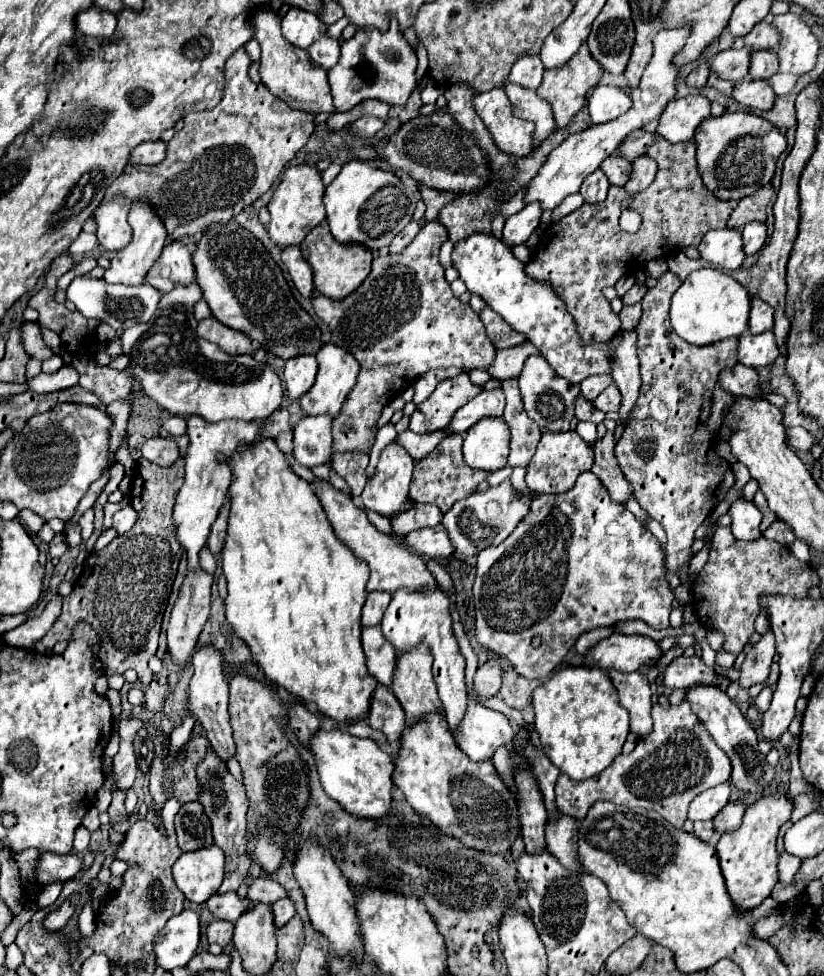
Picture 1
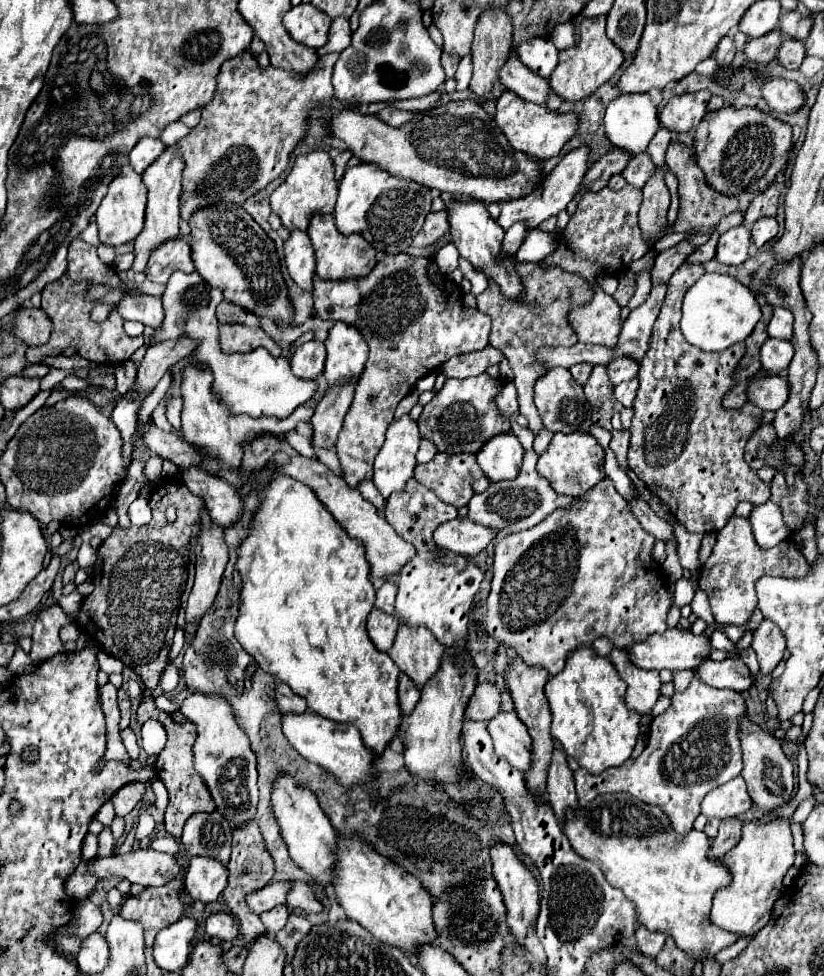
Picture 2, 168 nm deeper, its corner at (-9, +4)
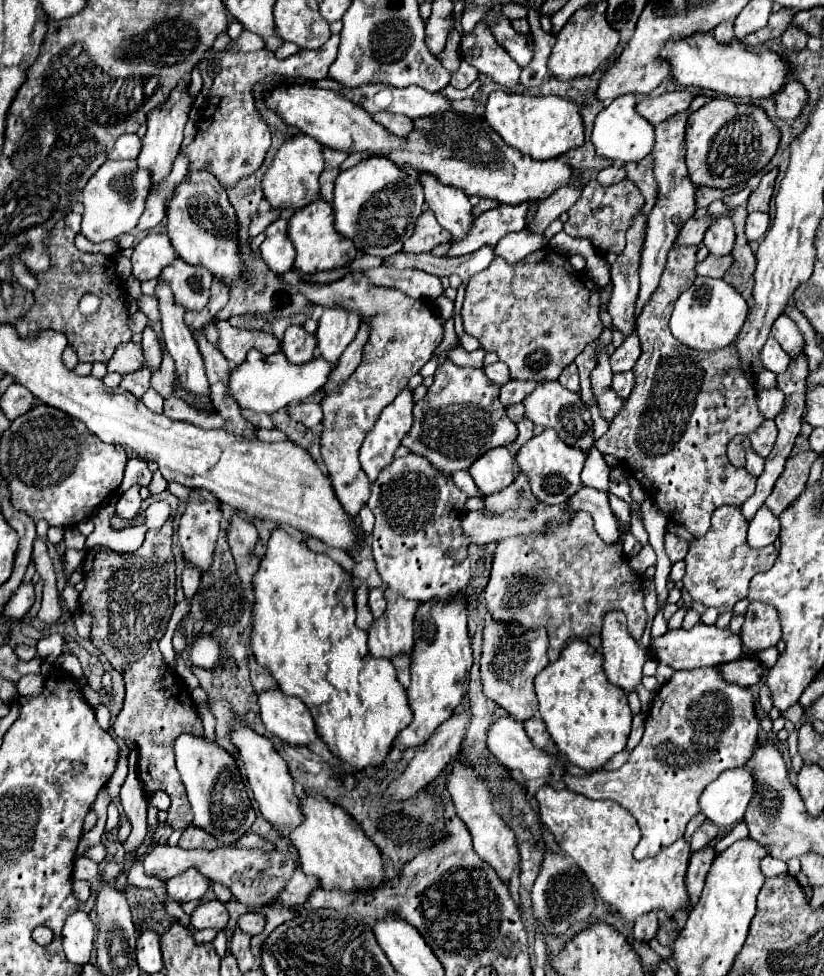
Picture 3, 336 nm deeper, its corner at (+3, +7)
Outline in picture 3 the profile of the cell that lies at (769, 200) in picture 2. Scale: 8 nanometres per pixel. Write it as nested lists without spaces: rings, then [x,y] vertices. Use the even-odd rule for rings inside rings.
[[[773,168],[771,172],[767,172],[757,190],[749,196],[749,202],[747,202],[747,210],[749,212],[755,212],[755,210],[761,210],[761,212],[769,212],[769,202],[771,202],[771,194],[773,194],[773,184],[775,184],[775,178],[777,178],[777,168]]]

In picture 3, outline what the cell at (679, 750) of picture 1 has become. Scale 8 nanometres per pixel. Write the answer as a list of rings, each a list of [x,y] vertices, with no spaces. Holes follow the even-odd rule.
[[[719,668],[677,670],[671,680],[657,690],[649,716],[645,720],[643,740],[631,752],[629,760],[613,772],[597,770],[583,778],[565,776],[565,786],[593,800],[615,800],[625,810],[629,810],[641,828],[641,842],[635,848],[635,858],[645,858],[651,854],[659,854],[663,848],[679,840],[685,832],[687,822],[701,812],[699,796],[705,786],[713,782],[723,770],[745,766],[747,758],[753,756],[753,750],[757,746],[761,746],[759,720],[755,714],[755,698],[749,688],[725,682],[719,674]]]

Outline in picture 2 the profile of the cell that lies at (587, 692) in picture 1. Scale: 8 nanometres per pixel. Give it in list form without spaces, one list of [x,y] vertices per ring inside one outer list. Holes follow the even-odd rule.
[[[591,647],[577,649],[565,669],[547,681],[545,697],[553,713],[551,735],[589,773],[597,775],[609,767],[619,767],[631,757],[641,717],[627,709],[623,701],[625,681],[607,657],[597,655]]]

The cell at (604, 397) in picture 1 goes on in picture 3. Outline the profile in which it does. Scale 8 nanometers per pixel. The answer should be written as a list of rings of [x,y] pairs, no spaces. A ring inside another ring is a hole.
[[[633,372],[615,374],[615,376],[613,376],[613,390],[617,392],[617,396],[629,398],[629,394],[631,394],[631,390],[633,390],[633,382],[635,382]]]

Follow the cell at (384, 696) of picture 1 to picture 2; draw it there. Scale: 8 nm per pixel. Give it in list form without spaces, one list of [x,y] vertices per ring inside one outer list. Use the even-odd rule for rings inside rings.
[[[403,673],[399,675],[399,689],[397,691],[399,691],[399,707],[401,707],[401,713],[403,715],[409,715],[411,709],[417,705],[421,693],[417,693],[413,681],[407,675],[403,675]]]

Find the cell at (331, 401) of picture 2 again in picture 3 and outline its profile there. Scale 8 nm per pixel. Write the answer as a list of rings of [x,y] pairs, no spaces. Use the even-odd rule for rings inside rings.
[[[363,320],[361,326],[359,326],[359,332],[357,332],[357,336],[355,336],[355,340],[345,348],[345,352],[343,352],[341,358],[339,358],[339,366],[333,370],[333,374],[331,374],[331,378],[329,378],[329,382],[327,382],[327,386],[323,388],[325,394],[335,392],[337,386],[339,386],[341,382],[345,382],[345,380],[355,372],[357,364],[361,362],[363,346],[365,346],[367,340],[369,340],[369,330],[371,330],[369,320]]]

